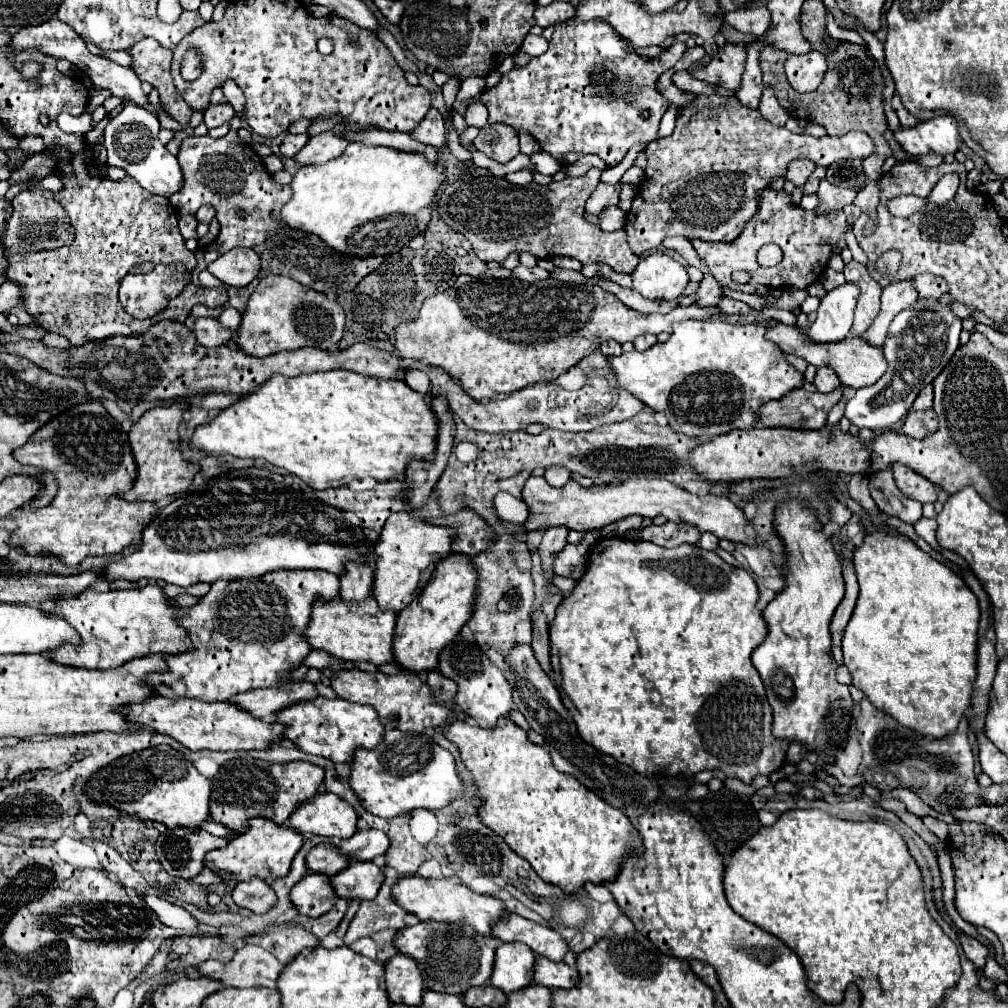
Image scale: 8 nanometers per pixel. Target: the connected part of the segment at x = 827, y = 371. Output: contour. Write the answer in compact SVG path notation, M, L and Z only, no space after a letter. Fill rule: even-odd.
M823 366L823 368L817 368L817 374L815 374L813 384L815 384L815 388L819 392L831 392L831 388L835 388L835 384L841 384L841 382L835 376L835 372L831 372L831 368Z

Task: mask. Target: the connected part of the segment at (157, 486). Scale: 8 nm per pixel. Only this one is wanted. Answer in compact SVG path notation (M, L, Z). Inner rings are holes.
M175 402L167 408L151 408L129 430L129 444L137 464L137 476L133 488L127 492L127 500L147 500L159 504L159 500L189 488L189 482L199 472L199 466L185 462L179 452L177 428L183 422L185 410L185 402Z

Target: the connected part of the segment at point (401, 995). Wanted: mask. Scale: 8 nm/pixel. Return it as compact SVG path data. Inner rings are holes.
M407 954L393 956L385 964L385 980L387 980L387 994L391 1002L421 1006L425 980L411 956Z

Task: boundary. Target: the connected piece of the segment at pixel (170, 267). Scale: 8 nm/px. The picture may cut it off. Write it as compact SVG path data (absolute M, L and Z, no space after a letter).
M157 264L149 274L127 274L121 280L121 288L119 288L119 302L121 306L139 320L151 318L157 312L161 312L167 302L175 296L179 296L179 292L189 284L189 272L183 268L183 272L175 266L175 264Z

